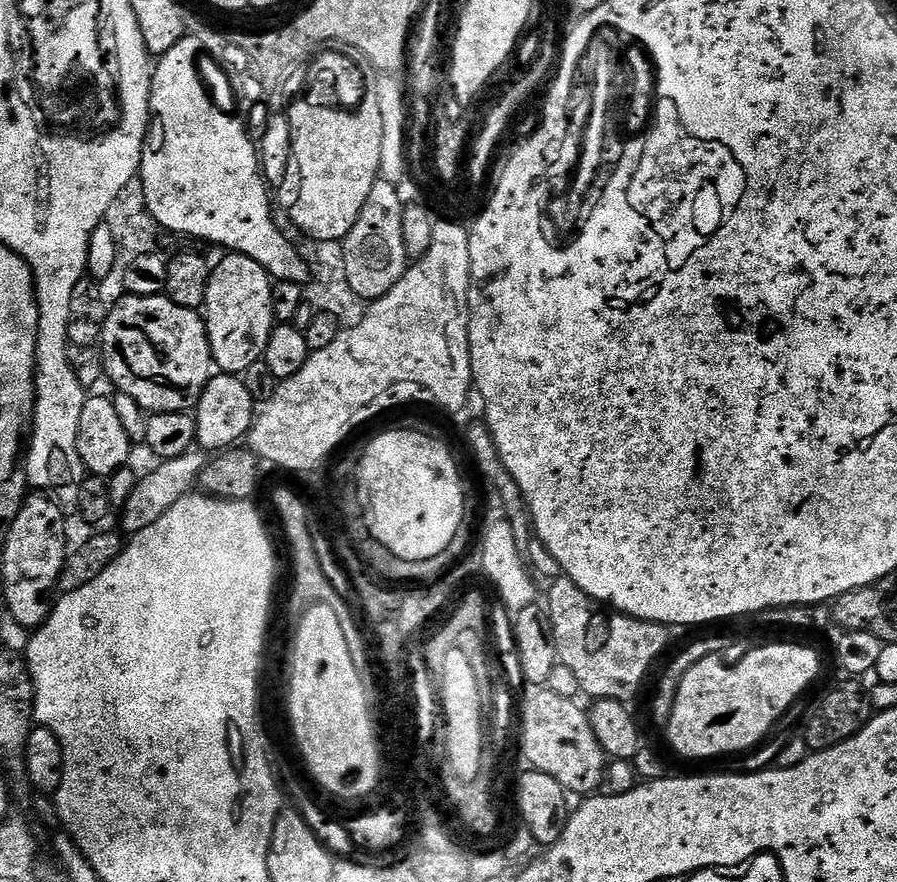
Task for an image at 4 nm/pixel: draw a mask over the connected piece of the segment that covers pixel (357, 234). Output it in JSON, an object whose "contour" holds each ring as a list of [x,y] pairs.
{"contour":[[[376,179],[366,206],[362,206],[362,214],[358,214],[358,222],[354,222],[350,234],[342,241],[350,287],[365,302],[381,300],[401,280],[410,263],[402,236],[406,200],[400,197],[399,191],[397,185]]]}

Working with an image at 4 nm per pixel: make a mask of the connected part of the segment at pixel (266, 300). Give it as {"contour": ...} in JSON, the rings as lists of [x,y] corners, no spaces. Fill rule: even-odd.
{"contour":[[[224,254],[224,257],[217,264],[214,264],[214,267],[211,269],[202,315],[204,317],[204,325],[208,331],[212,362],[221,373],[243,374],[248,367],[263,361],[274,331],[271,308],[273,285],[274,281],[268,275],[268,271],[258,262],[254,262],[254,258]]]}

